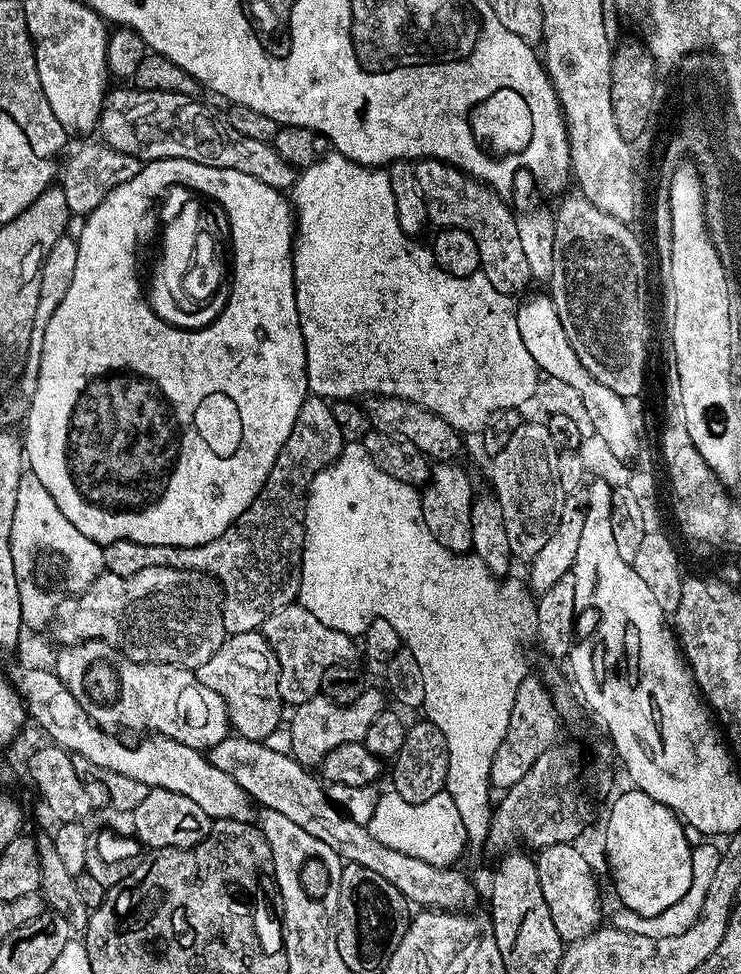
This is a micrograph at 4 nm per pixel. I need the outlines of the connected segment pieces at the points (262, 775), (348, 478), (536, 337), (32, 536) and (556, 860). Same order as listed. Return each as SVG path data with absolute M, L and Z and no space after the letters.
M229 734L222 738L222 742L218 742L218 746L207 749L206 755L211 764L222 770L222 774L230 774L230 778L234 778L234 782L238 782L238 786L248 797L255 803L257 800L261 809L290 818L290 822L302 826L306 834L314 834L318 842L326 842L330 850L340 855L341 861L366 866L374 870L374 874L382 874L382 878L386 878L390 886L404 895L409 905L442 912L475 909L472 907L476 904L476 888L462 873L455 872L455 867L439 868L430 862L422 862L422 858L410 858L410 854L402 854L398 850L382 846L382 842L368 833L365 825L345 816L332 803L321 781L315 775L312 777L308 773L311 771L288 752L270 750L270 746L262 740Z
M348 442L345 443L344 449L340 452L340 456L334 463L325 466L315 478L312 479L312 484L308 487L308 494L304 506L304 557L300 563L300 595L298 603L301 604L306 610L310 610L310 614L314 614L314 618L318 618L318 622L322 622L322 626L330 626L339 632L345 632L347 636L353 638L363 637L365 630L370 626L370 622L375 620L385 620L390 622L390 626L394 626L394 630L398 630L400 635L400 643L403 647L408 648L414 658L418 658L418 670L422 670L422 683L426 685L426 698L424 699L424 707L422 709L423 715L426 714L427 723L432 724L444 736L444 745L448 751L448 769L446 770L446 782L444 783L445 789L450 794L450 798L454 798L454 806L458 806L458 815L462 817L462 826L468 835L468 843L466 845L467 859L476 860L480 856L480 851L485 851L488 843L488 831L490 830L490 822L492 821L492 808L490 807L490 800L488 804L488 792L490 793L490 781L488 775L490 774L490 766L494 762L494 754L498 754L498 746L502 746L502 738L506 738L506 726L510 726L510 710L514 710L514 694L518 694L518 686L524 681L525 676L529 675L530 668L524 665L524 652L520 649L520 608L512 600L507 600L506 597L500 593L497 577L492 575L488 567L483 564L474 554L453 554L444 548L436 541L434 536L430 534L430 530L424 521L424 515L420 509L421 493L417 491L413 485L406 482L398 482L398 478L390 478L390 474L386 474L386 470L378 470L378 466L374 462L374 458L370 458L368 451L364 449L363 443Z
M536 292L533 296L525 295L516 304L518 318L518 334L522 334L522 342L530 358L534 358L537 369L544 376L553 376L559 381L574 386L582 396L583 405L590 414L598 440L608 447L608 452L616 460L628 460L636 452L636 424L632 421L632 412L628 409L629 401L623 396L614 394L610 386L602 386L582 366L578 354L574 354L574 346L570 346L570 338L566 338L566 330L562 330L562 318L558 318L558 310L554 306L551 295Z
M31 470L20 474L18 482L18 503L14 506L14 526L11 530L10 554L13 558L14 570L17 574L23 573L29 565L29 560L38 550L43 550L47 544L53 544L55 549L62 550L68 562L68 580L79 594L96 581L96 577L105 571L104 549L96 544L78 526L69 524L66 514L54 506L54 498L48 495L46 486L38 482L38 478Z
M575 843L555 844L539 849L534 856L538 882L542 882L542 898L546 898L546 906L550 906L550 918L554 918L554 930L558 930L560 939L568 944L594 935L602 924L600 888L596 885L592 864L576 847Z

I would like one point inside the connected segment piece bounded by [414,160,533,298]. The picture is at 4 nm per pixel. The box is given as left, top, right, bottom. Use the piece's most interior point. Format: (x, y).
(453, 199)

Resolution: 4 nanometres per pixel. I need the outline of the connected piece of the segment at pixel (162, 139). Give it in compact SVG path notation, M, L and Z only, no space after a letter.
M118 86L111 89L105 95L105 104L100 112L100 120L97 124L99 139L112 149L120 153L138 157L140 161L149 160L188 160L198 162L199 165L214 166L215 169L239 170L266 186L286 192L294 185L297 171L288 164L281 155L276 152L271 143L255 141L254 138L246 138L239 134L234 126L230 125L227 113L221 112L204 104L202 100L191 99L180 93L171 91L144 91L133 86Z

